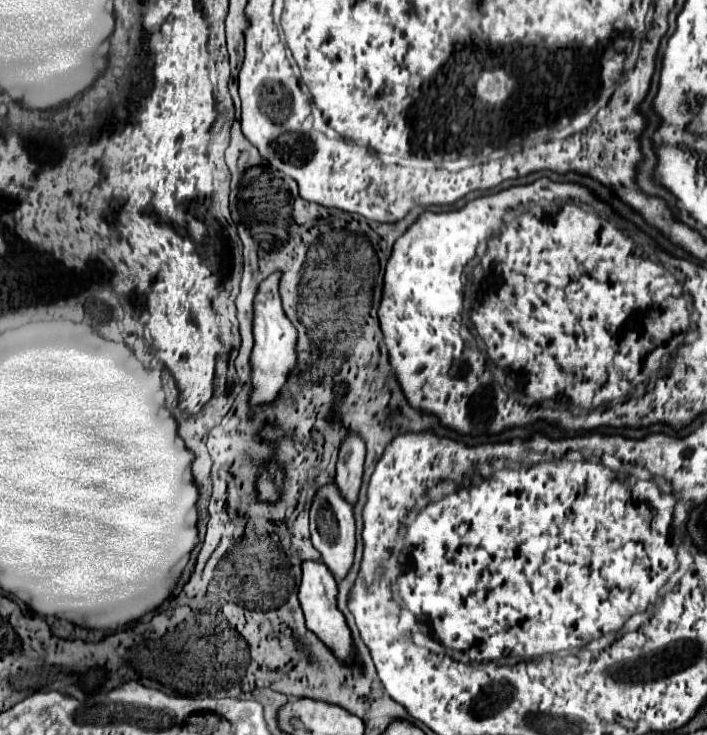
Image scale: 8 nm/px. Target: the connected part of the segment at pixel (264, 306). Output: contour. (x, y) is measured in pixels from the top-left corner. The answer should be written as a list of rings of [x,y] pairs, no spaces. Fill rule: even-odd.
[[[274,271],[268,275],[254,297],[254,321],[252,321],[252,333],[254,333],[254,349],[250,357],[252,365],[252,391],[248,397],[250,409],[258,405],[270,405],[278,399],[282,387],[286,385],[286,379],[296,367],[296,327],[290,323],[282,309],[280,293],[278,293],[280,275]]]

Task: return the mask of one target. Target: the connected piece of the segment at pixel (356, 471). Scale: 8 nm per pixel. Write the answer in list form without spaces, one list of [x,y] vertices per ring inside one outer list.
[[[348,435],[340,447],[340,459],[336,469],[338,489],[350,505],[356,505],[360,485],[362,485],[362,465],[364,465],[364,441],[358,435]]]

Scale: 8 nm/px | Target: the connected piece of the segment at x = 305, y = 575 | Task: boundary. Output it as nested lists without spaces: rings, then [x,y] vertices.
[[[304,561],[302,563],[302,583],[300,583],[300,591],[298,591],[298,599],[304,611],[304,619],[306,619],[306,627],[322,641],[326,643],[326,647],[330,647],[330,651],[334,651],[336,659],[346,659],[344,655],[348,655],[348,651],[356,651],[354,641],[352,641],[352,633],[346,625],[344,615],[340,613],[338,605],[336,605],[336,595],[338,595],[338,583],[334,583],[332,573],[326,569],[324,563],[314,563],[314,561]]]

